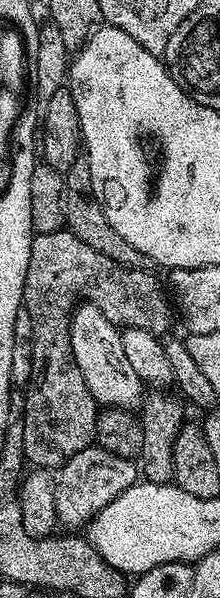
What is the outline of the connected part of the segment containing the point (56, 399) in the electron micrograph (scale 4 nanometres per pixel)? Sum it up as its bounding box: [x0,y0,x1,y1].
[20,229,175,468]

